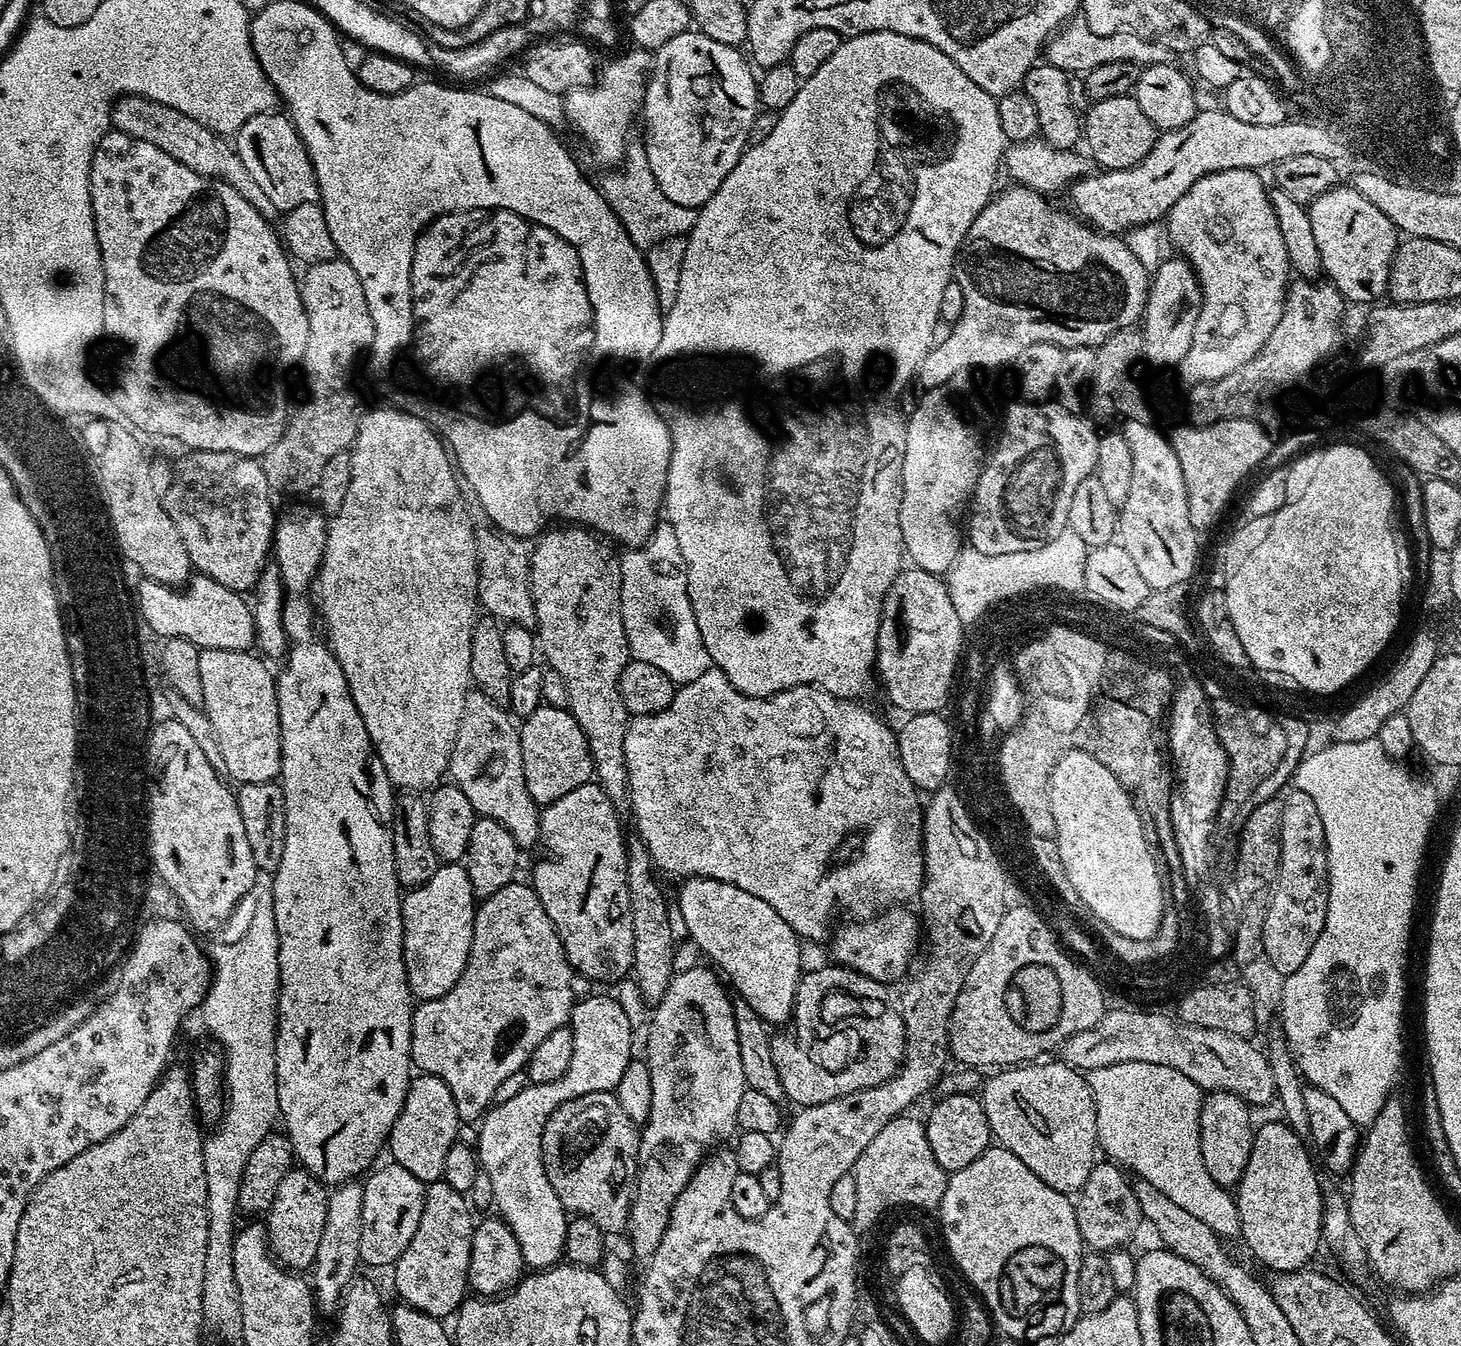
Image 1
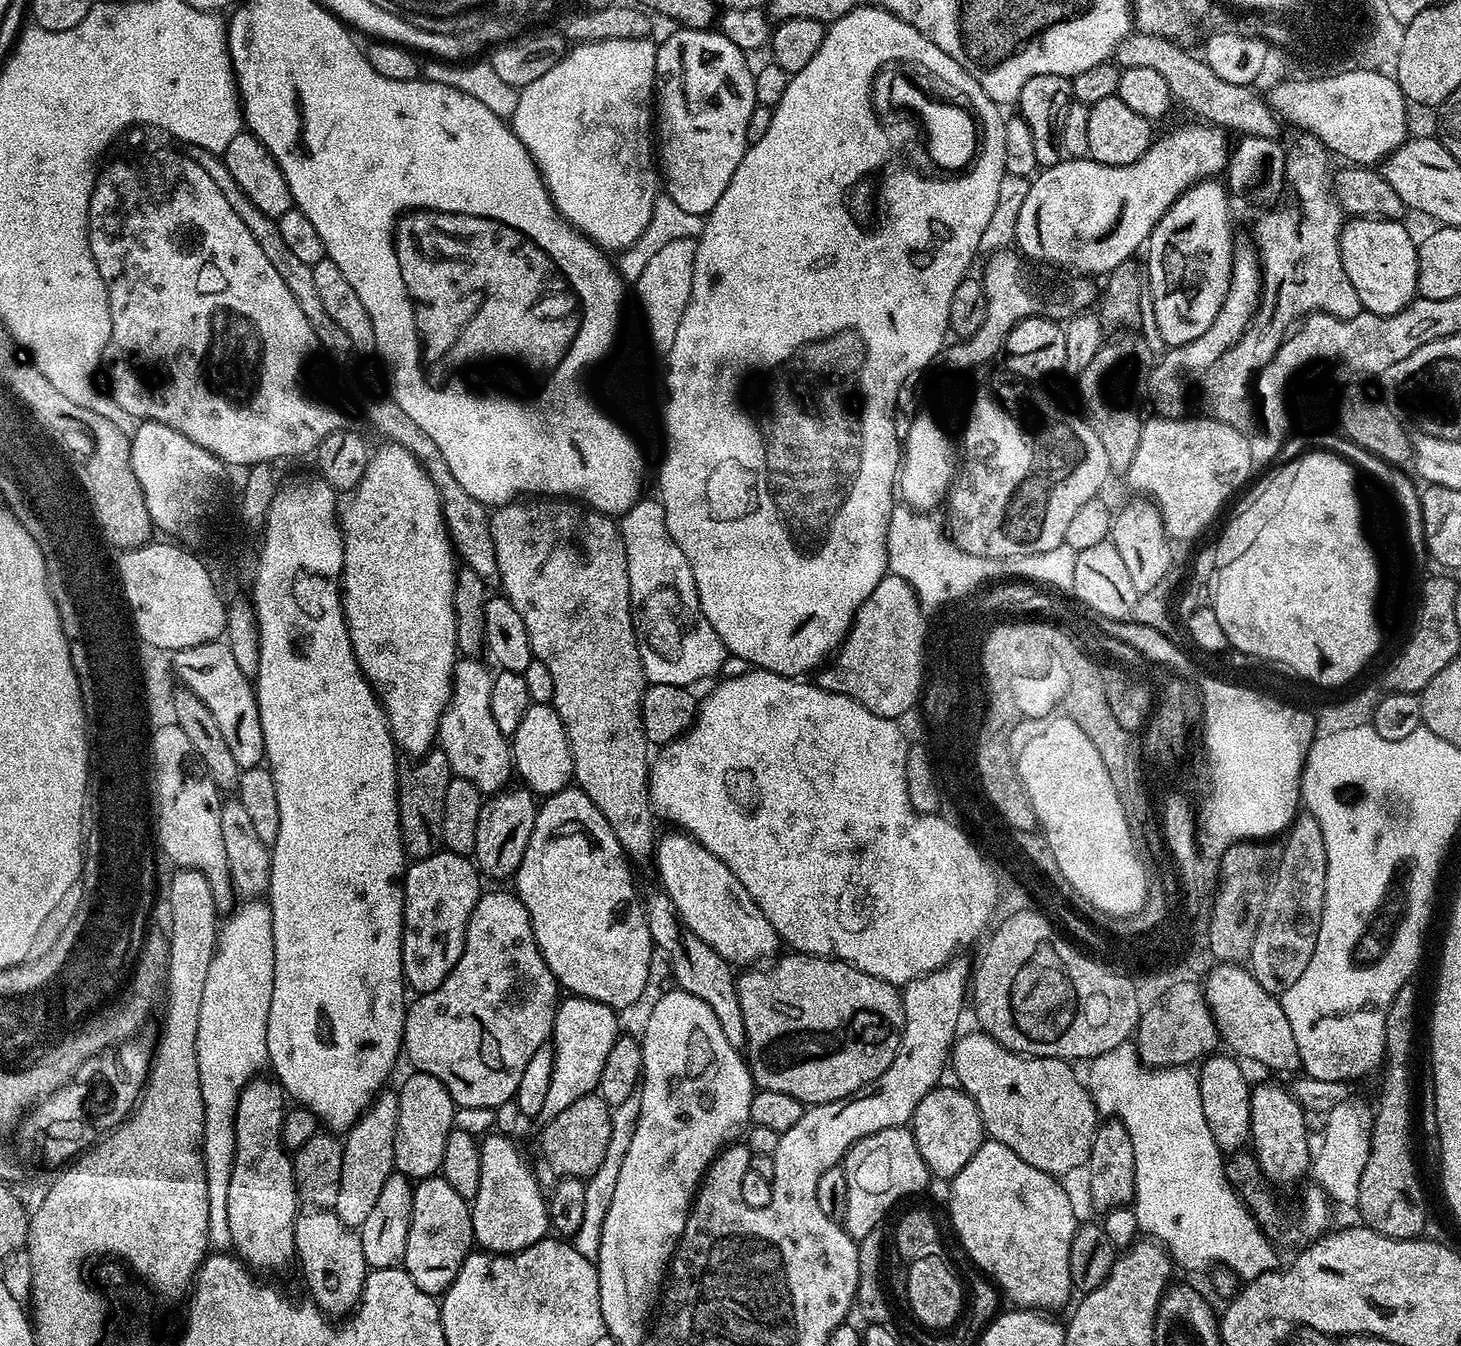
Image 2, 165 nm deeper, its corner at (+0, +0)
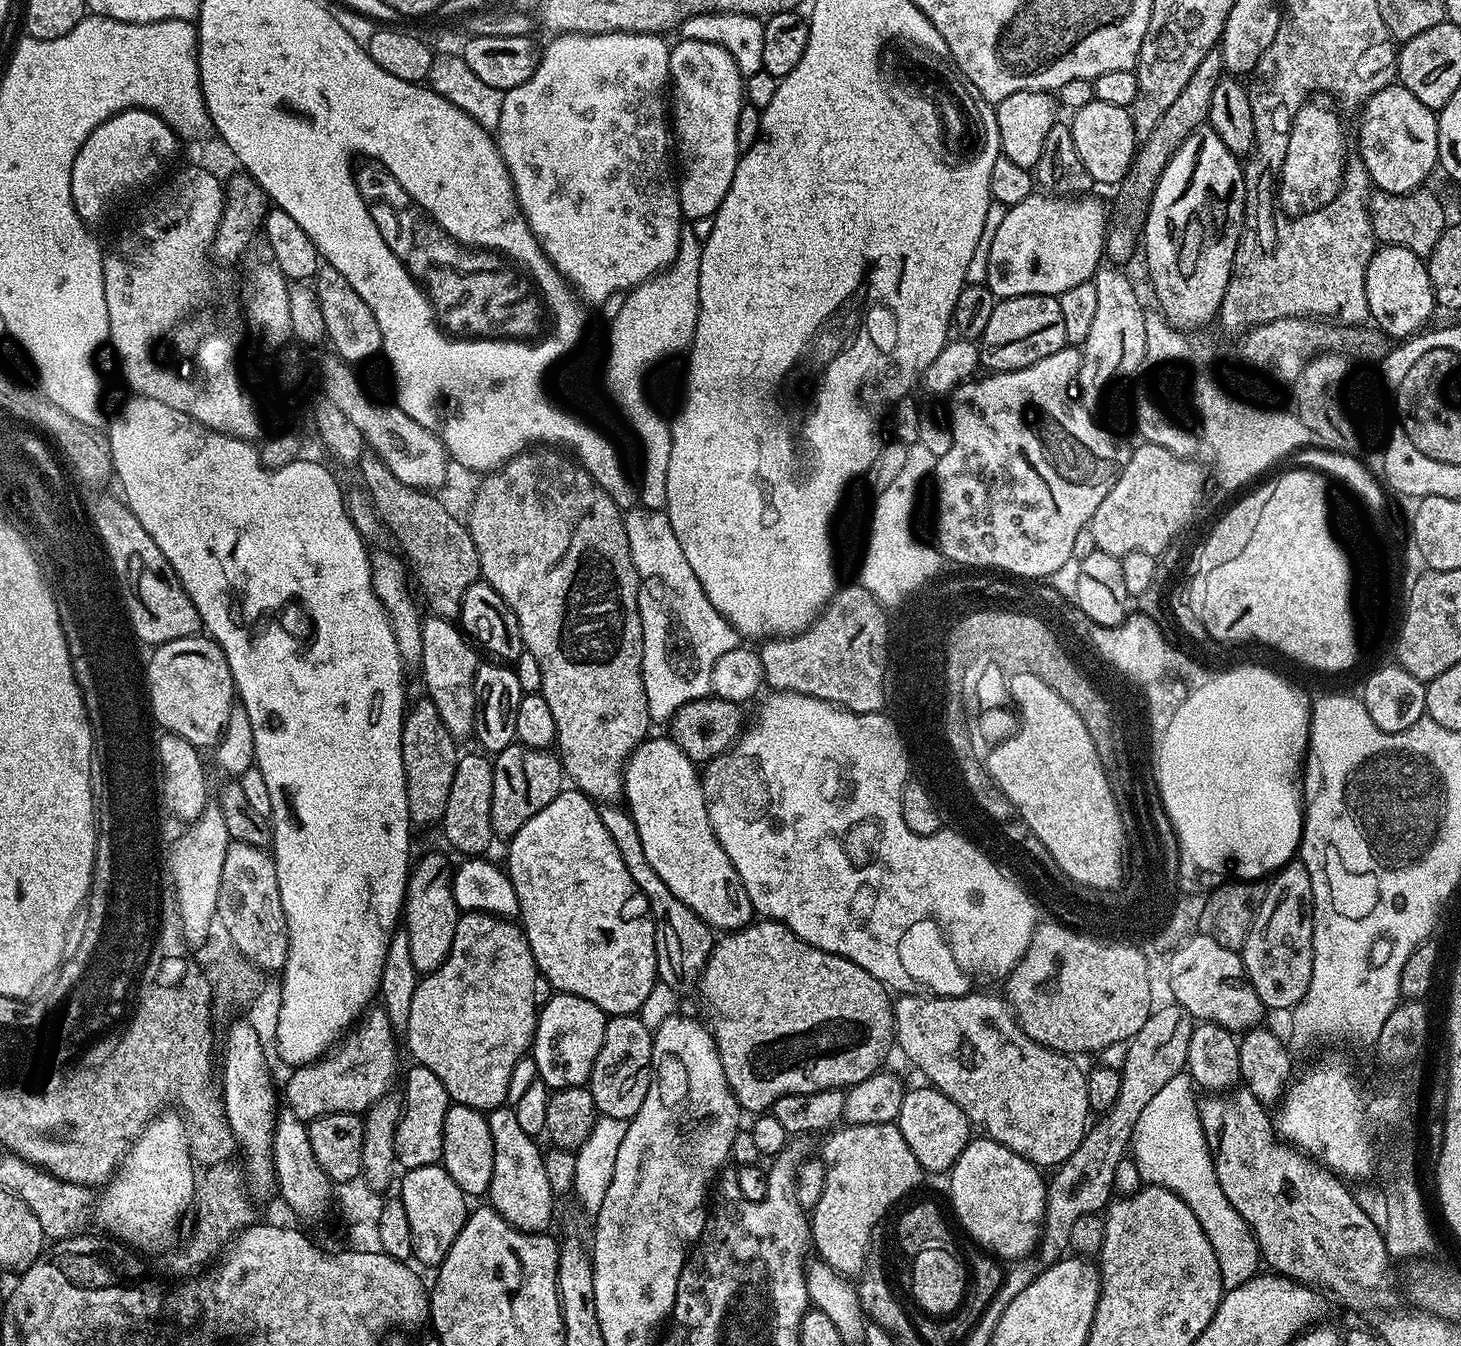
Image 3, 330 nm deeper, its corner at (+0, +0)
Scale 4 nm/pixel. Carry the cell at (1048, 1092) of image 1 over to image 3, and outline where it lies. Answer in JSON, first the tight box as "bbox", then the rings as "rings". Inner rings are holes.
{"bbox":[894,994,1090,1170],"rings":[[[904,994],[899,999],[894,1004],[894,1040],[898,1048],[908,1055],[909,1062],[922,1075],[928,1076],[927,1083],[931,1087],[958,1102],[969,1121],[979,1131],[981,1128],[987,1139],[1005,1144],[1014,1154],[1044,1170],[1055,1169],[1078,1150],[1090,1127],[1088,1078],[1085,1069],[1080,1069],[1071,1055],[1034,1042],[1034,1038],[1027,1036],[1016,1023],[1009,1005],[1001,997],[1000,1001],[996,996],[972,1000],[958,996]]]}

